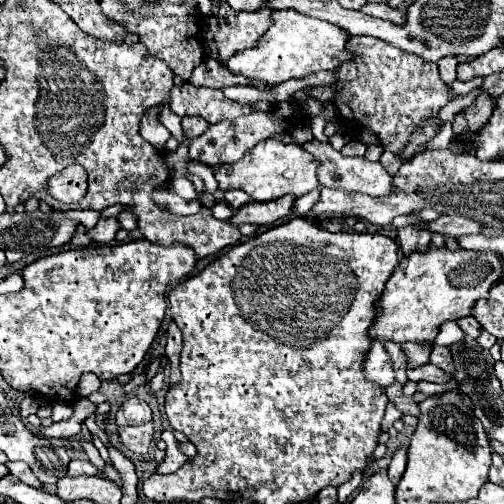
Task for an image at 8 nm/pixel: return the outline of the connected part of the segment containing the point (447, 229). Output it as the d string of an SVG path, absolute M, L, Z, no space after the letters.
M441 216L435 222L429 222L427 226L431 232L439 232L443 236L463 236L463 234L481 234L483 224L477 224L477 220L469 220L465 216Z

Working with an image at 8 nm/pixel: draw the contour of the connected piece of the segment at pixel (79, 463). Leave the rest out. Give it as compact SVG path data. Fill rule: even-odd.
M71 460L69 462L69 476L81 476L81 474L87 474L87 476L91 476L91 474L95 474L95 466L91 464L91 462L87 462L87 460Z

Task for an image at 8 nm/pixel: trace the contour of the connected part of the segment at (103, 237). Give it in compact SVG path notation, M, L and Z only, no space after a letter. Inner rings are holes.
M101 216L101 220L97 222L97 226L91 228L87 234L89 234L89 238L97 240L99 244L107 244L107 242L111 242L115 238L115 234L117 234L119 228L121 226L119 226L117 216Z

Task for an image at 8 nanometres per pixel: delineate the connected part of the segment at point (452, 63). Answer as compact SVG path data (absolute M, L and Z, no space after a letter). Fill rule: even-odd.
M445 56L437 62L439 66L439 76L443 82L453 82L455 80L455 68L457 68L457 58L455 56Z

